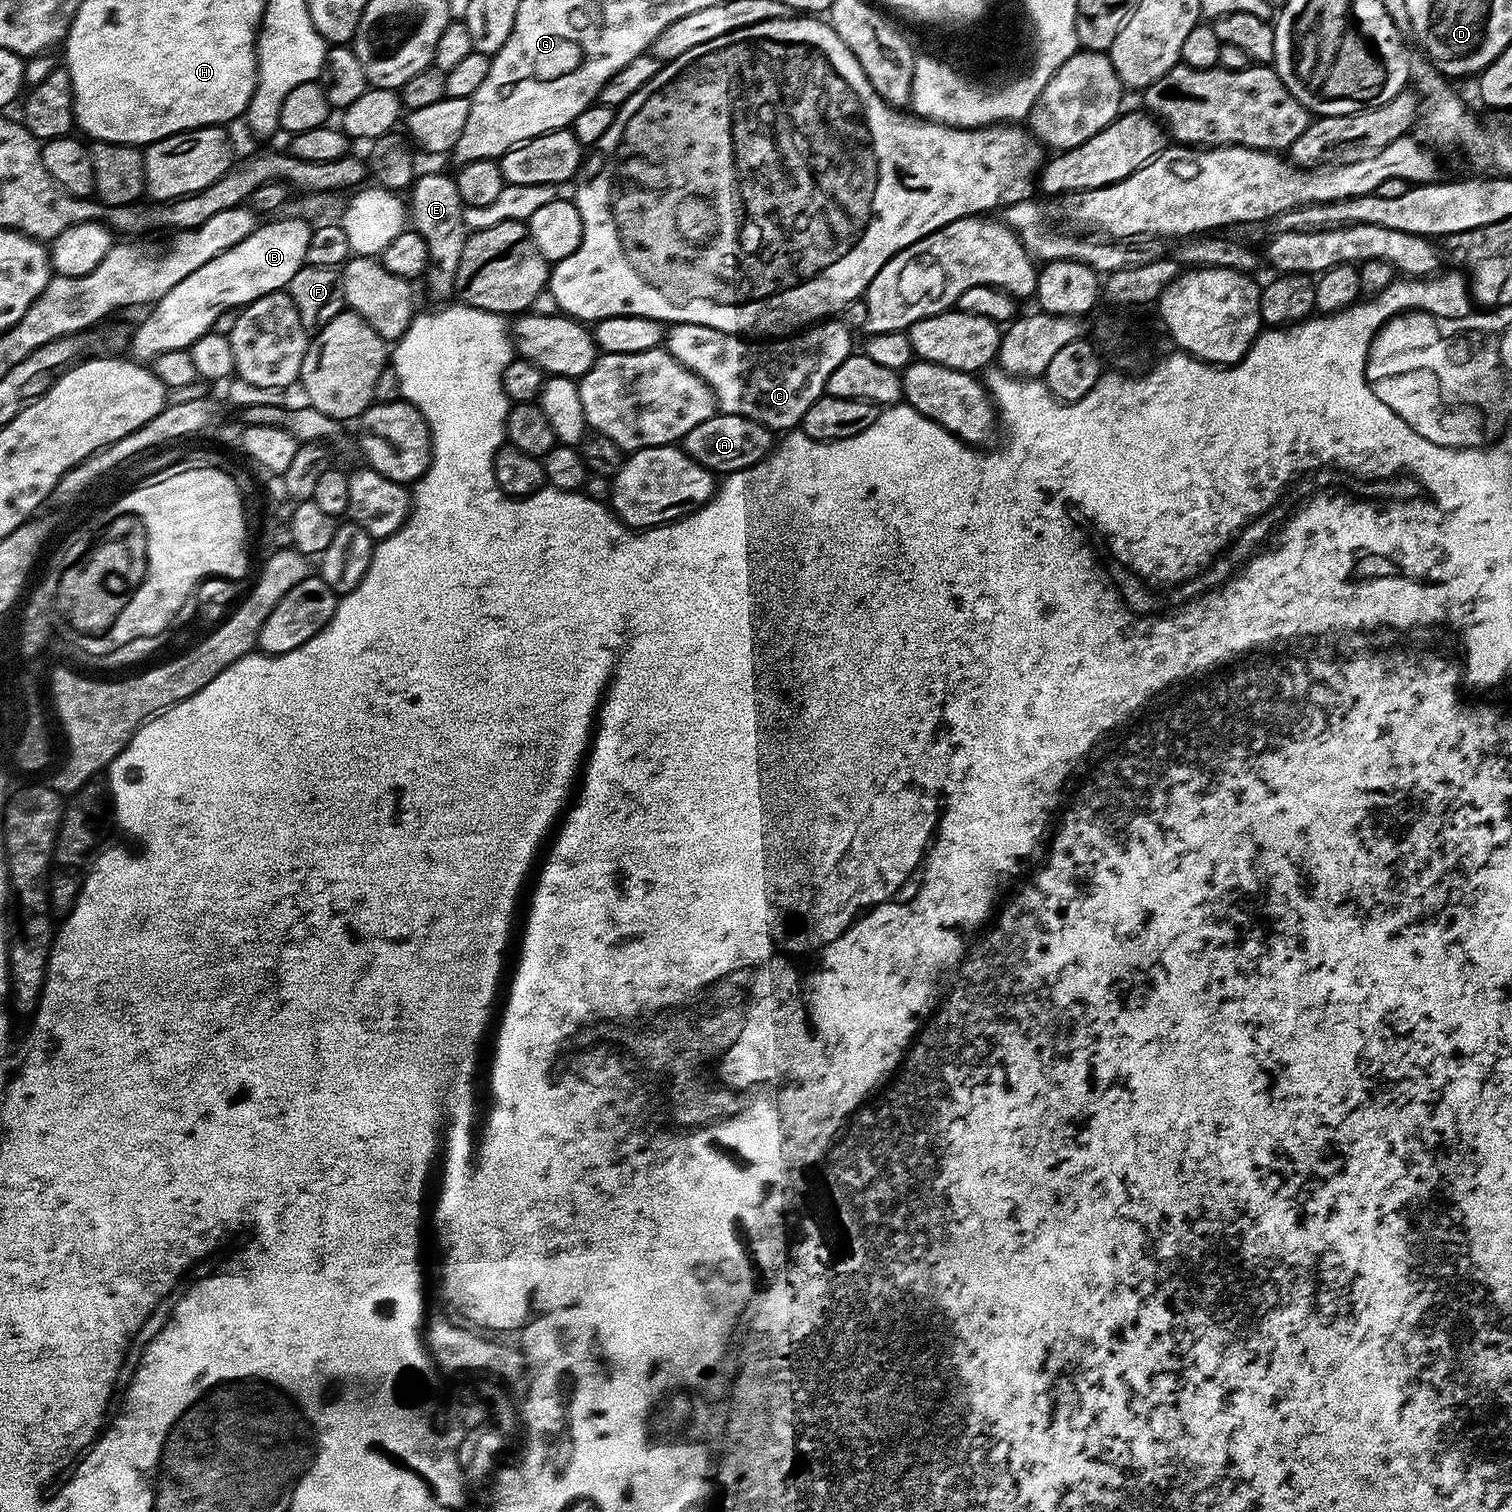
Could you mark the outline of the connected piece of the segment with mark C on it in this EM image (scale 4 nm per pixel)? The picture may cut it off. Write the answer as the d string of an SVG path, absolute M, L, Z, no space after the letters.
M825 318L805 327L799 334L776 338L771 343L741 338L737 333L714 330L710 326L672 324L666 332L666 351L682 367L689 368L694 375L702 378L702 382L706 382L717 398L719 411L750 418L773 430L792 430L799 425L806 410L814 406L817 398L825 395L824 387L830 374L834 374L834 370L838 370L838 366L842 366L842 362L853 355L852 335L853 329L840 318Z

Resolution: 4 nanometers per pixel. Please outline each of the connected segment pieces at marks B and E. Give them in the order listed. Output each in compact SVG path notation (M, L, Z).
M288 216L285 220L272 218L269 219L272 220L269 224L257 223L254 231L246 238L242 238L238 246L230 246L230 250L218 254L218 258L210 258L206 266L198 266L194 274L182 278L182 282L178 282L178 286L174 286L170 294L166 294L151 305L149 312L152 313L137 326L136 333L134 331L131 333L131 355L137 361L151 362L158 354L166 354L166 350L191 349L195 340L212 331L214 322L223 312L239 310L245 304L253 304L266 294L287 289L290 278L294 278L294 274L298 274L298 270L306 263L306 246L310 246L310 234L313 230L311 223L307 224L306 221L299 220L304 218L296 216Z
M428 172L417 175L411 189L410 224L426 242L428 251L428 268L425 269L422 280L428 283L428 288L440 299L447 301L453 295L458 274L458 262L462 262L462 250L466 246L470 229L464 221L464 203L458 194L458 186L451 175L444 172Z

